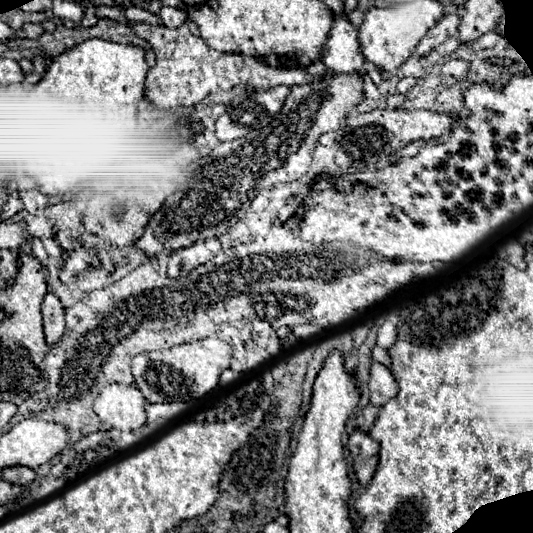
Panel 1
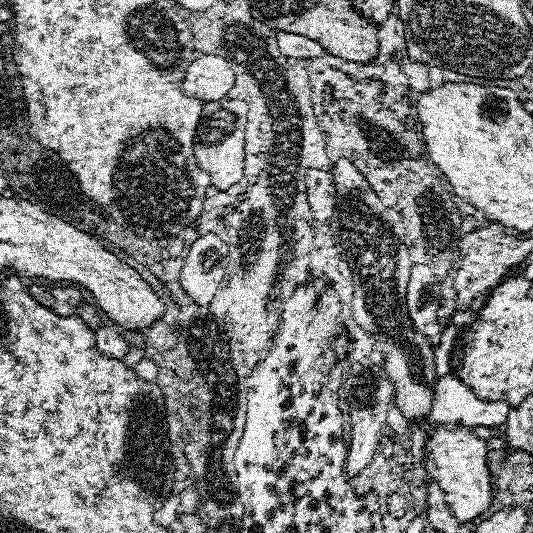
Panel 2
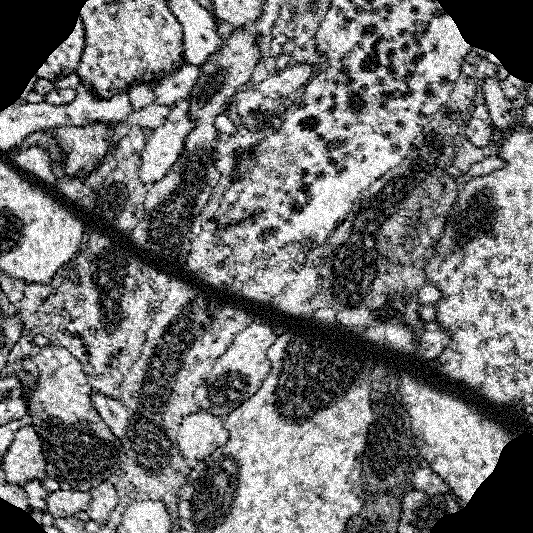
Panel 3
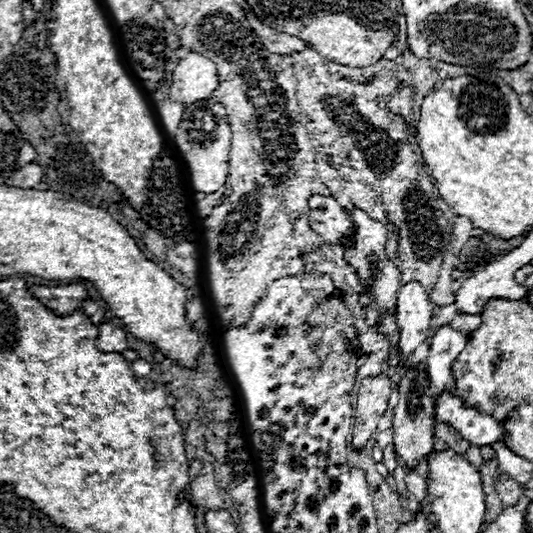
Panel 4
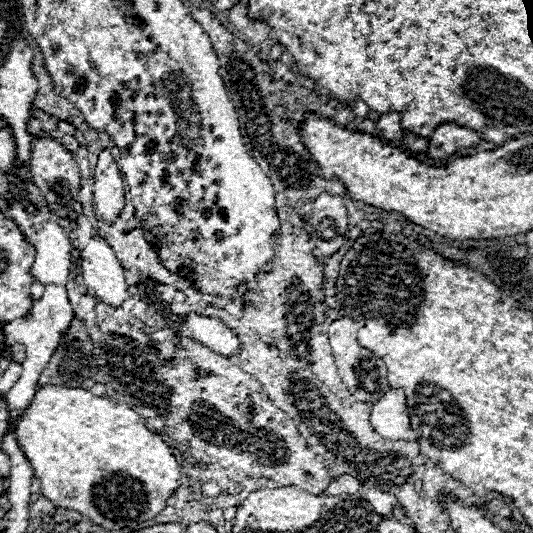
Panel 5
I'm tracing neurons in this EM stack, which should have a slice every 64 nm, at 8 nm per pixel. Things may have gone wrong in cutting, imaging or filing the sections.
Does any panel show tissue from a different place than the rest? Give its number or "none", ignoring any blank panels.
none

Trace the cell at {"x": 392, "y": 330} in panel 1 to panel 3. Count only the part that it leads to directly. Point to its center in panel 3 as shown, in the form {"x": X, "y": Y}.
{"x": 426, "y": 294}

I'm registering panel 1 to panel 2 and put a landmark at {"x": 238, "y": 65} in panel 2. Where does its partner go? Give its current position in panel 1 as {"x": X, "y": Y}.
{"x": 96, "y": 383}

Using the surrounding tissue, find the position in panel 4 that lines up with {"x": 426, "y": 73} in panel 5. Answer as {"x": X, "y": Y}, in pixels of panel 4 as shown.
{"x": 56, "y": 373}

